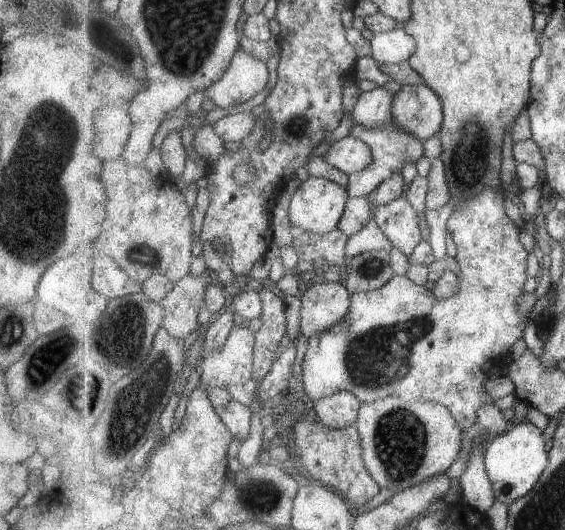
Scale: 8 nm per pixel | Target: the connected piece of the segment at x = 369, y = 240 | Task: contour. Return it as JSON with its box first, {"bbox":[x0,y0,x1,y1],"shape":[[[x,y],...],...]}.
{"bbox":[348,217,396,265],"shape":[[[374,217],[369,225],[365,226],[359,233],[353,235],[348,243],[348,265],[350,265],[358,255],[375,250],[393,251],[396,247],[383,231],[381,225]]]}

